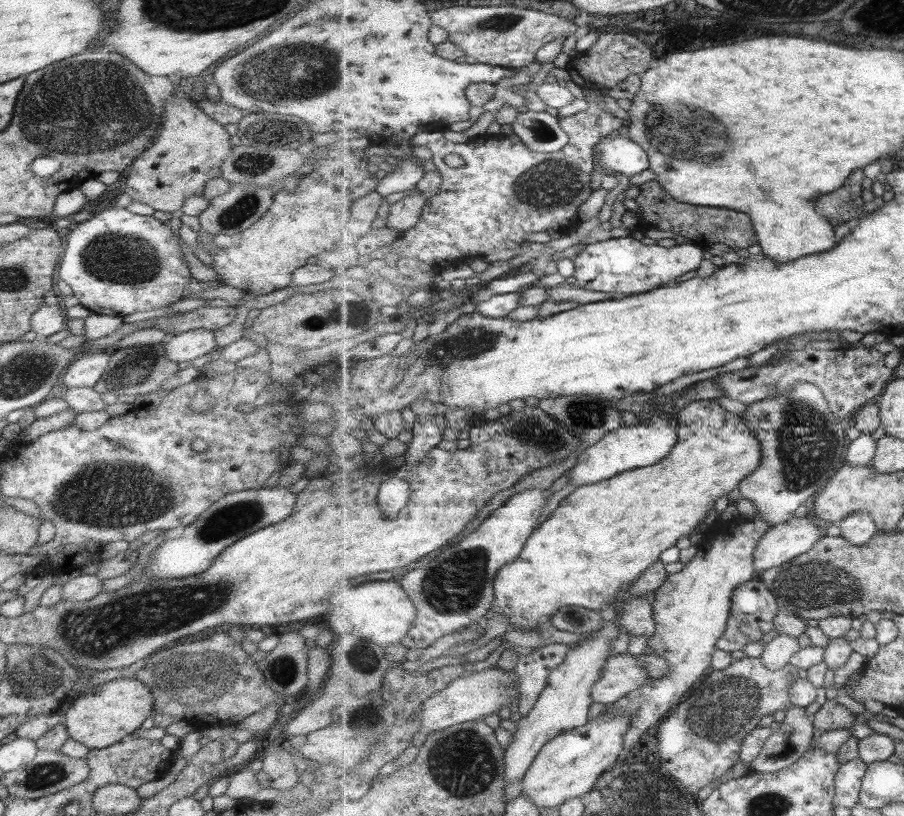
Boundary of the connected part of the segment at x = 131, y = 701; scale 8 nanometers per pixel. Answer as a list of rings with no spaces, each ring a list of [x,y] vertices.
[[[120,678],[102,684],[88,694],[75,698],[64,716],[69,738],[92,749],[104,749],[121,742],[140,729],[142,723],[153,716],[155,710],[152,690],[136,679]]]

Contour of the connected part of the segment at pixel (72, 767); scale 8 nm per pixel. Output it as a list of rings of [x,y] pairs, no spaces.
[[[39,750],[38,755],[30,763],[16,770],[4,773],[1,782],[10,795],[34,800],[48,794],[70,788],[88,778],[90,767],[85,758],[76,759],[62,754],[60,751]]]

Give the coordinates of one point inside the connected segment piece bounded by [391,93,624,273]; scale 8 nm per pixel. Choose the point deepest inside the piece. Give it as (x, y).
(505, 192)

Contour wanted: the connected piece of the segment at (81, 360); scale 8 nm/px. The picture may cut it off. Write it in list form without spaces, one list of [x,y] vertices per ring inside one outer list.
[[[111,350],[84,353],[63,374],[67,388],[93,387],[109,365]]]

